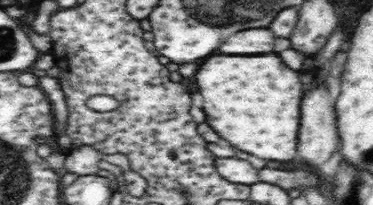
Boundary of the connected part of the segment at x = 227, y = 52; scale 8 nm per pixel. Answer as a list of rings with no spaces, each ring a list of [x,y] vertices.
[[[242,30],[230,36],[218,50],[224,56],[256,56],[274,52],[274,32],[272,30]]]

